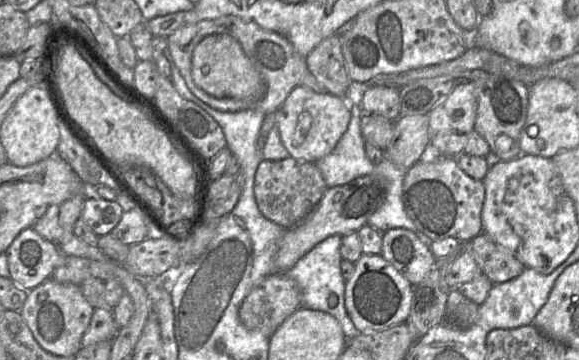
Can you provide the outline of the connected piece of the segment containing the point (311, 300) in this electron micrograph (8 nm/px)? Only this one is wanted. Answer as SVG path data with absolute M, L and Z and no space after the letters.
M332 235L305 254L287 272L288 276L296 281L301 291L302 307L326 312L340 323L346 338L352 338L360 332L352 322L345 306L346 281L341 273L342 256L340 253L340 235Z

